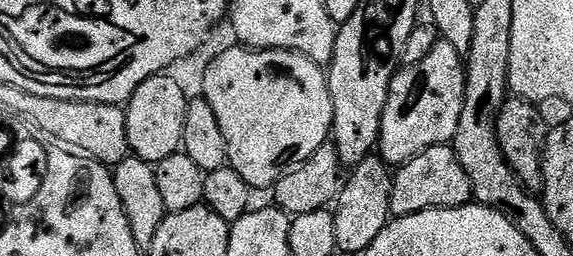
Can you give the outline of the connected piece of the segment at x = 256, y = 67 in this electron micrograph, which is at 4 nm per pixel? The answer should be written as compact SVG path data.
M234 45L223 51L207 67L203 75L202 98L217 113L217 125L221 125L221 137L225 137L227 162L241 173L253 189L274 188L282 175L298 167L317 149L328 142L333 121L333 101L329 97L329 85L324 68L309 57L295 51L269 51Z

